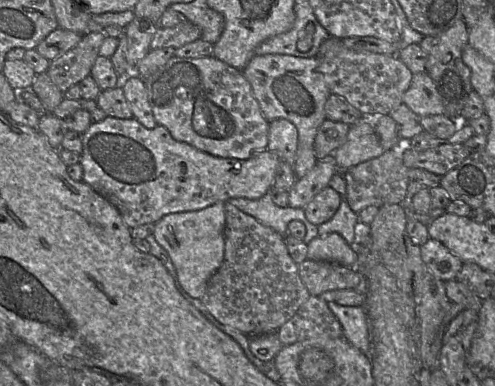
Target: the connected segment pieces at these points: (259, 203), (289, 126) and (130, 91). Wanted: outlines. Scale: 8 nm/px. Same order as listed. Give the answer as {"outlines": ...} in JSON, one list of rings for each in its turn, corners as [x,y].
{"outlines":[[[[270,190],[259,199],[231,198],[230,203],[240,211],[254,217],[262,225],[269,227],[282,235],[289,235],[287,227],[292,220],[301,221],[306,227],[303,242],[308,244],[318,236],[317,226],[309,222],[302,208],[279,207],[270,195]]],[[[283,118],[269,122],[267,150],[274,152],[282,162],[288,163],[292,169],[298,147],[297,131],[293,123]]],[[[132,75],[125,78],[122,89],[133,113],[133,117],[146,128],[155,128],[158,124],[148,101],[144,81],[140,77]]]]}

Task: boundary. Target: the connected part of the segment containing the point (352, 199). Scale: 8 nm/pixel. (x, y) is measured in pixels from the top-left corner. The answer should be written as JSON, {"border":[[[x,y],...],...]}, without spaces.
{"border":[[[402,149],[384,151],[380,156],[357,164],[343,172],[346,181],[344,200],[350,208],[359,213],[368,206],[382,207],[390,204],[400,204],[406,197],[408,188],[408,172],[403,164]]]}

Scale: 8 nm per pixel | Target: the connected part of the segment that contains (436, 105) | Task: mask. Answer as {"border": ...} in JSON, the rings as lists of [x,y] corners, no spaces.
{"border":[[[426,71],[413,74],[410,86],[403,95],[403,103],[420,117],[445,114],[442,98]]]}

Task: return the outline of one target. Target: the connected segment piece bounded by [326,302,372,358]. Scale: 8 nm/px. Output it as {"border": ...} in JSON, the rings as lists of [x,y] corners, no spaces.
{"border":[[[326,302],[328,308],[340,322],[343,337],[371,358],[371,326],[363,306],[341,306],[334,302]]]}

